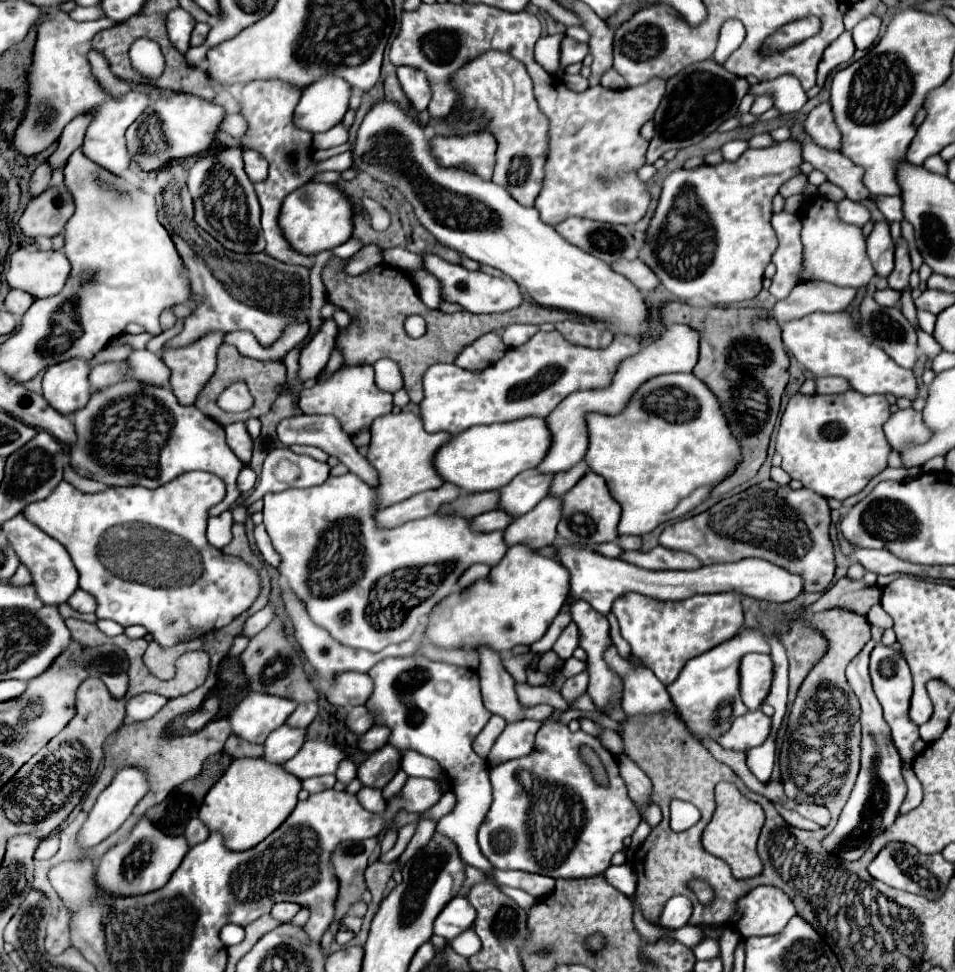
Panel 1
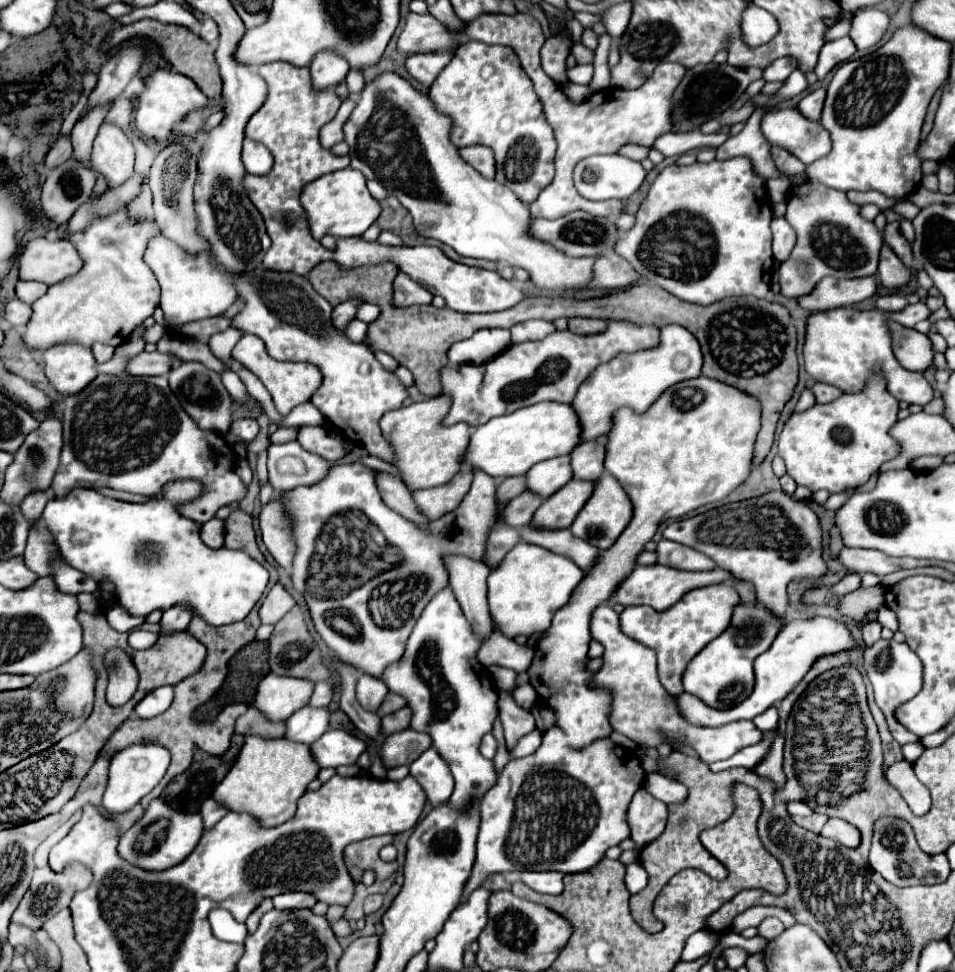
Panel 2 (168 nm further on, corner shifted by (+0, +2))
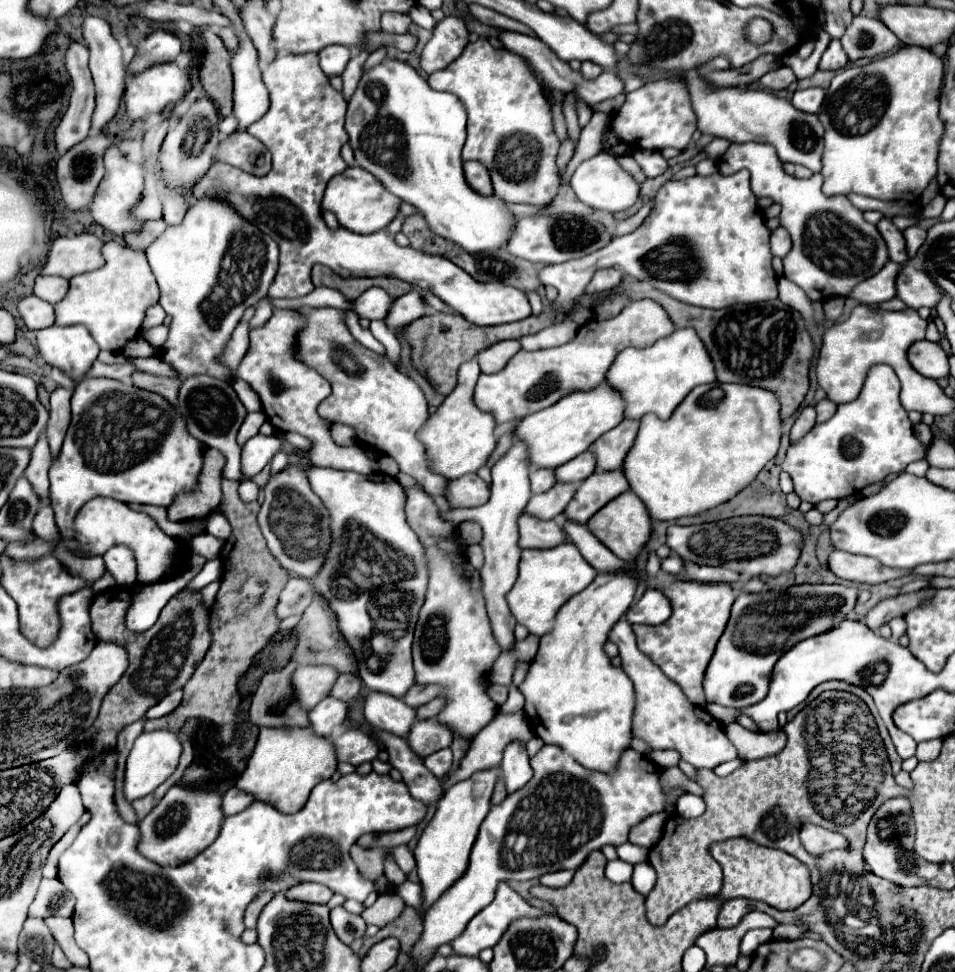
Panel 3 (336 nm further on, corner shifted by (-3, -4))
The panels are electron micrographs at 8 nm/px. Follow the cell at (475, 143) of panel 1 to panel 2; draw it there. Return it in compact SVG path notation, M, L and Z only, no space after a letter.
M465 146L459 150L459 154L485 178L495 178L495 158L487 146Z

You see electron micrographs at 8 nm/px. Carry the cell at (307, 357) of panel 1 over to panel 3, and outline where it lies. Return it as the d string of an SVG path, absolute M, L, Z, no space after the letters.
M370 288L360 298L354 300L354 312L360 318L384 320L392 304L394 304L394 298L388 296L388 292L384 292L382 288Z

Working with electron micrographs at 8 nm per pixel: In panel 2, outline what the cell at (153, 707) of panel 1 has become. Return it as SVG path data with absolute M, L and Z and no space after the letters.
M161 686L153 692L149 692L133 710L135 716L139 718L153 718L167 710L173 702L173 686Z

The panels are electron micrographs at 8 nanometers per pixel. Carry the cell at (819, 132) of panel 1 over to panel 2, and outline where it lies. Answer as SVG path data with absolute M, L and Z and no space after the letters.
M819 88L819 90L815 90L815 92L811 92L811 94L801 98L799 112L805 114L805 118L809 118L809 120L819 122L823 104L825 104L825 88Z

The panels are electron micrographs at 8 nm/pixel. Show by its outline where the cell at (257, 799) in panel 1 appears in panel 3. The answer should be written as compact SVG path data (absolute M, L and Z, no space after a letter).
M260 728L258 744L256 744L256 748L248 760L244 774L236 782L236 786L240 790L254 794L258 800L266 800L266 802L274 804L284 814L294 814L294 812L304 808L312 788L336 772L336 766L338 766L336 748L334 748L330 738L316 736L310 728Z

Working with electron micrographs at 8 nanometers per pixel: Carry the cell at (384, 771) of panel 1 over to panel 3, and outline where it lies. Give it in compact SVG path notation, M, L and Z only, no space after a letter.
M418 720L408 736L410 748L418 756L430 756L452 744L452 730L438 720Z

